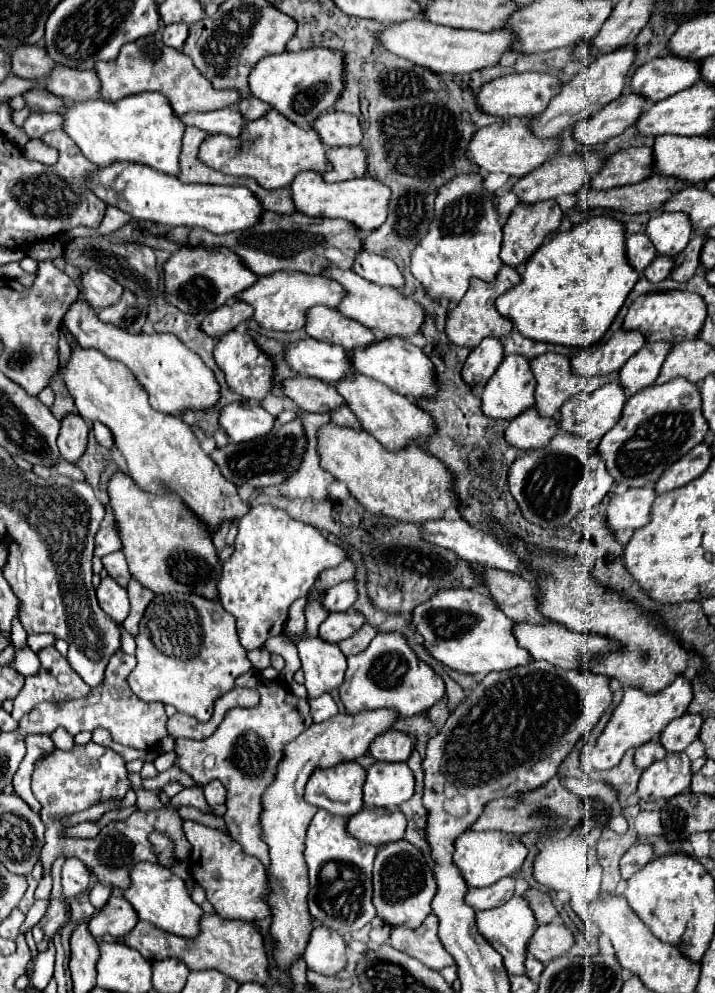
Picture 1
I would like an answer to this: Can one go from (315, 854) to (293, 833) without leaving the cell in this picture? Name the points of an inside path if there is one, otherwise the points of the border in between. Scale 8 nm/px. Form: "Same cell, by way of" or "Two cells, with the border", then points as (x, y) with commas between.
Two cells, with the border (309, 909), (307, 901), (310, 889), (309, 870), (303, 853), (305, 850), (305, 831), (308, 829), (312, 818), (316, 815), (317, 809)

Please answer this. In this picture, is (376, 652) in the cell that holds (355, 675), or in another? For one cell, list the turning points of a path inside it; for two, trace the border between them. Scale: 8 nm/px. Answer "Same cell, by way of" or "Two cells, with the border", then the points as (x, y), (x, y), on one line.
Same cell, by way of (366, 664)

